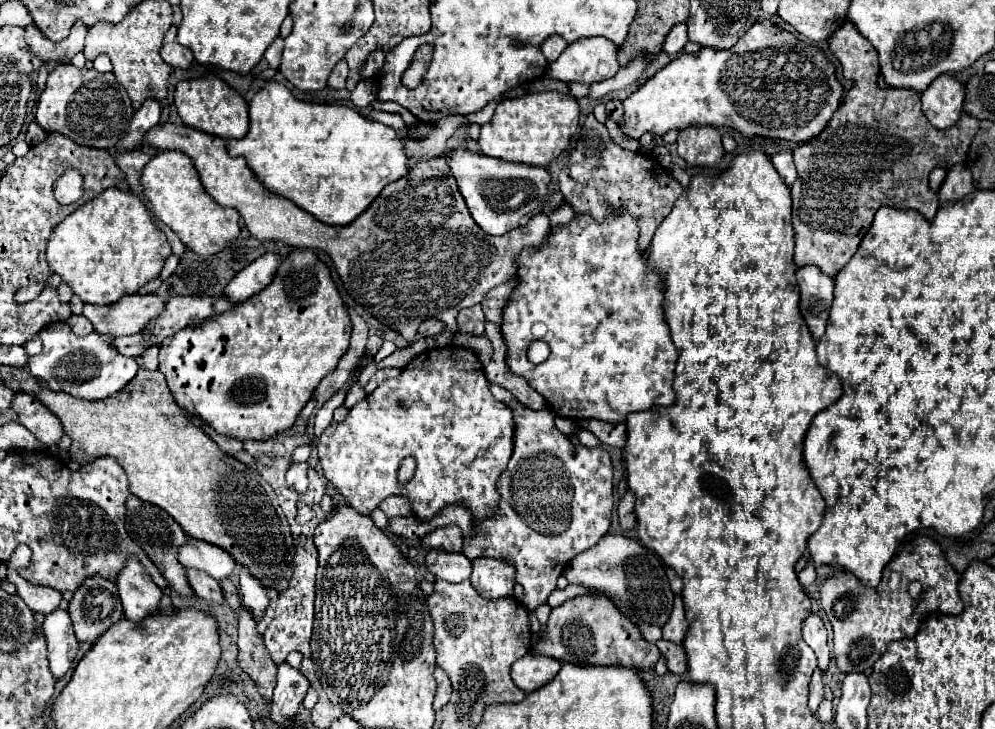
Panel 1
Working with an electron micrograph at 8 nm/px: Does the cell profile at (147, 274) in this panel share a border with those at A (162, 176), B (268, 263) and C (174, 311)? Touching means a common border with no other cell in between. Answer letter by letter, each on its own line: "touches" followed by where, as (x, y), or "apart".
A: touches (147, 207)
B: apart
C: apart

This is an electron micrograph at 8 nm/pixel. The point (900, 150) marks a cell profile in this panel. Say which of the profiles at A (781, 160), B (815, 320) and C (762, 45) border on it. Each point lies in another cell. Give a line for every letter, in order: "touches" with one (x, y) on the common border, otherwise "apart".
A: touches (796, 168)
B: touches (818, 267)
C: touches (824, 128)

